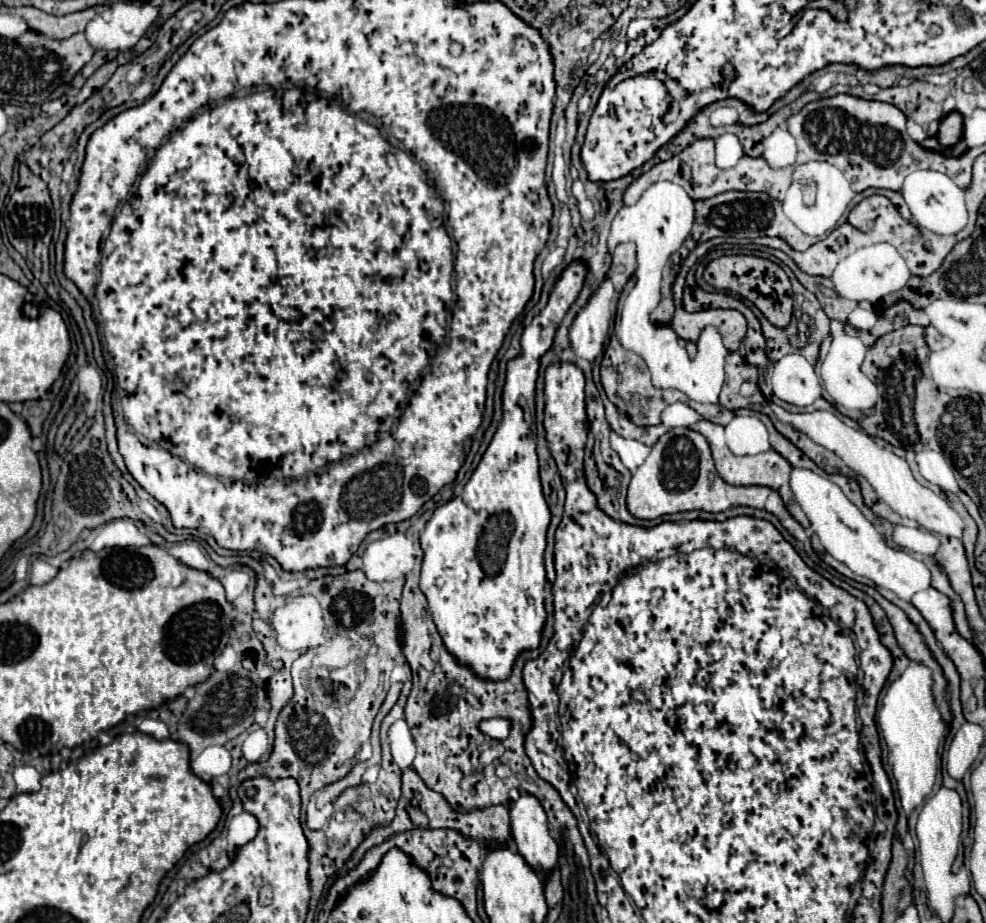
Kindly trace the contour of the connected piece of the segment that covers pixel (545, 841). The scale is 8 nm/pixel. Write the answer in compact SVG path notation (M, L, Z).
M521 794L521 798L509 806L509 814L513 840L527 866L535 872L553 872L557 866L559 848L549 834L547 816L539 800L529 794Z

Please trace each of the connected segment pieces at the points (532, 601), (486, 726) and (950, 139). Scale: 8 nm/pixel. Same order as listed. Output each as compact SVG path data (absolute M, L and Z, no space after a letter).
M573 260L573 262L561 272L559 280L555 282L553 292L549 294L547 306L531 320L531 324L529 324L527 328L524 328L521 336L521 348L523 348L523 352L521 352L519 358L513 358L513 360L509 360L509 364L507 364L507 378L505 378L505 386L503 386L503 416L501 416L501 422L499 422L499 426L497 426L497 430L495 430L495 436L493 436L491 444L487 446L487 450L485 450L485 454L483 454L479 466L477 466L475 472L473 472L473 476L471 476L469 482L465 484L463 492L461 492L457 498L449 500L447 504L439 506L439 508L433 512L431 520L427 522L427 526L425 526L423 534L421 534L421 548L423 548L425 556L423 556L423 568L421 568L421 582L419 582L419 586L421 586L421 592L427 596L429 612L431 612L431 616L433 616L433 620L435 620L435 626L437 626L437 630L439 630L443 642L445 642L445 648L447 648L449 652L453 652L453 654L459 658L461 664L473 668L479 676L493 678L493 680L501 680L501 678L507 678L507 676L509 676L511 666L513 666L513 662L515 662L515 658L517 658L517 654L519 654L521 650L525 650L525 648L537 648L537 646L539 646L541 628L543 628L543 624L545 624L545 606L543 606L545 564L543 564L543 552L545 552L545 544L547 544L547 542L545 542L545 534L547 534L547 526L549 526L549 522L551 522L551 514L549 514L547 502L545 502L543 492L541 492L539 470L537 470L539 464L537 464L537 452L535 452L535 430L533 430L533 424L527 420L527 416L531 416L531 414L535 412L535 380L537 380L537 370L539 370L539 358L545 354L545 350L551 348L553 336L555 336L555 332L557 332L557 326L559 326L559 322L563 320L563 316L567 314L569 306L575 302L575 298L577 298L581 286L583 286L583 280L585 280L587 272L589 272L589 270L587 270L587 264L585 264L583 260Z
M493 718L493 720L483 720L479 724L479 730L493 738L493 740L505 740L509 736L509 722L503 718Z
M951 112L941 120L937 140L943 148L951 148L961 140L961 136L963 136L963 116L959 112Z

